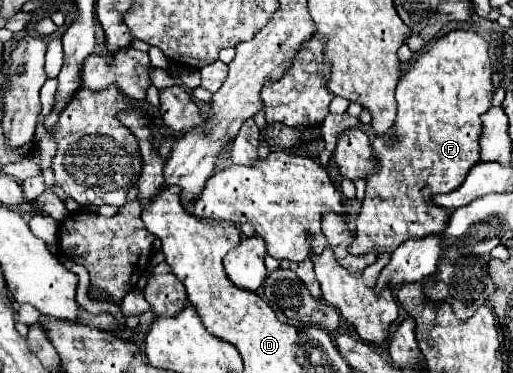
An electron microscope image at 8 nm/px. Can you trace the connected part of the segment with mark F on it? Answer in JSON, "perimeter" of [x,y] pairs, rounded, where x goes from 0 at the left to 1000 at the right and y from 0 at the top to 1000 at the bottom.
{"perimeter":[[[883,83],[860,99],[832,142],[817,147],[801,185],[782,206],[770,244],[778,298],[766,351],[774,373],[758,389],[739,367],[727,373],[739,458],[715,475],[712,539],[692,592],[692,646],[680,657],[684,684],[731,673],[739,689],[743,678],[766,678],[770,662],[793,641],[825,641],[825,630],[840,630],[840,619],[852,630],[864,619],[864,598],[871,598],[871,576],[879,576],[879,566],[864,566],[864,555],[840,544],[840,523],[871,517],[895,501],[895,491],[903,491],[910,475],[910,458],[938,432],[934,362],[942,357],[942,335],[934,314],[957,287],[965,244],[957,223],[957,158],[949,137],[953,115],[926,83]]]}

